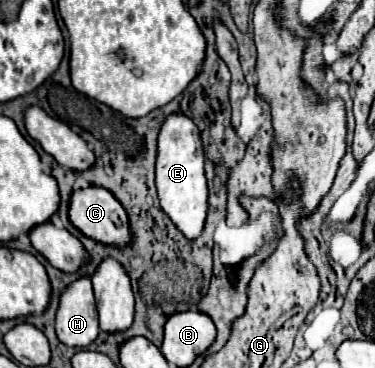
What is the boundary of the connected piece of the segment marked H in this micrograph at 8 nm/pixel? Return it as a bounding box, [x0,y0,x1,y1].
[56,278,98,348]

